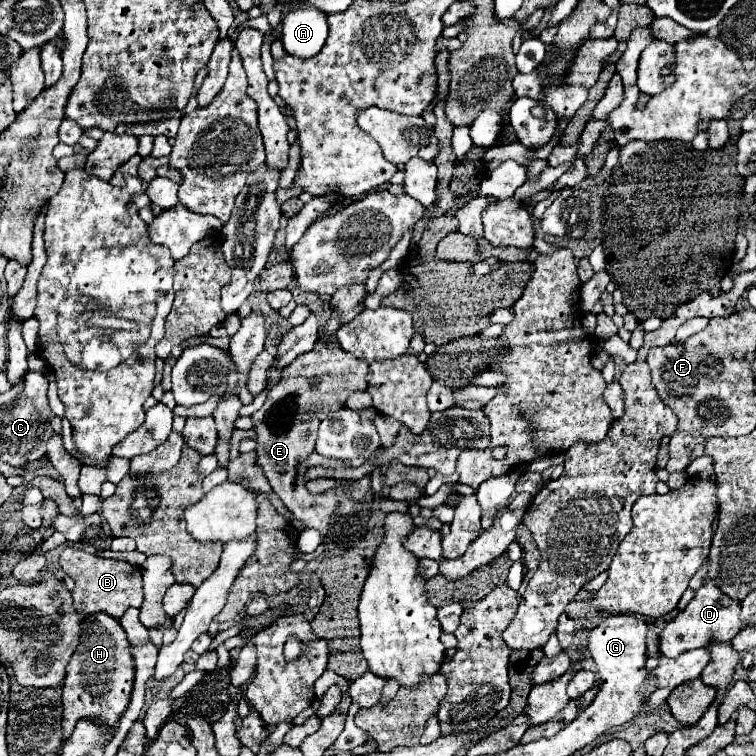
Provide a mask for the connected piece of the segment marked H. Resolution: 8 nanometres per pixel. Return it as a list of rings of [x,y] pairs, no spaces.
[[[107,613],[85,617],[81,623],[79,645],[67,665],[67,675],[63,681],[63,739],[71,735],[75,723],[83,717],[95,717],[113,727],[129,705],[133,677],[135,661],[131,657],[129,641],[119,621],[115,621],[115,617],[107,617]]]

